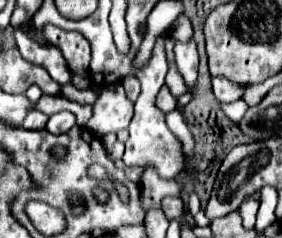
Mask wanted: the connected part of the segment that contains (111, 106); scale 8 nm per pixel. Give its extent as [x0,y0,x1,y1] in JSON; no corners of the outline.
[87,86,133,134]

